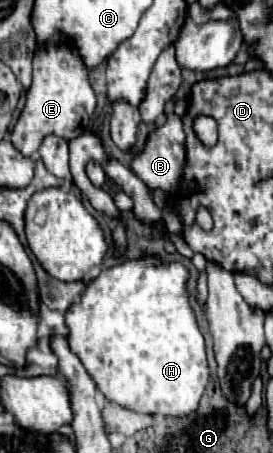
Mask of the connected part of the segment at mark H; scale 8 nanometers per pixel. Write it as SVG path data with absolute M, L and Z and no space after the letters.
M142 254L102 270L88 284L80 302L66 312L70 350L74 350L108 400L142 414L186 416L198 408L210 372L206 342L190 306L188 280L190 270L182 262L164 262L156 254Z

